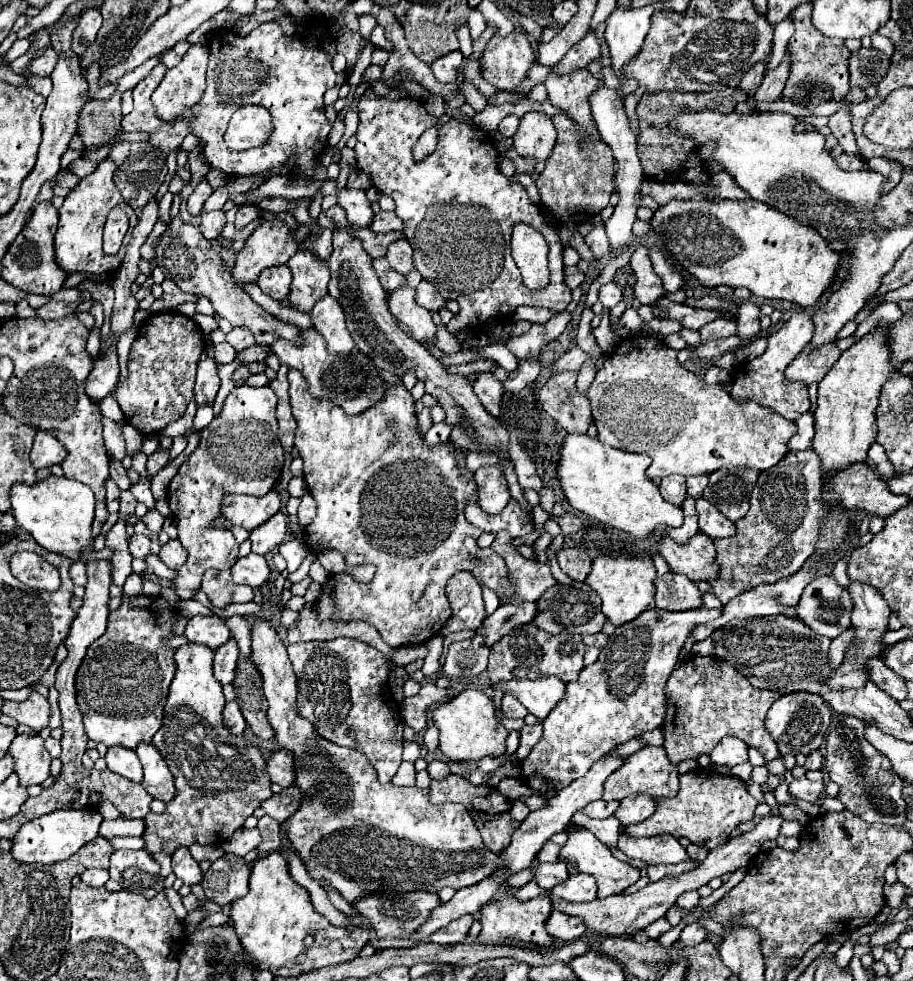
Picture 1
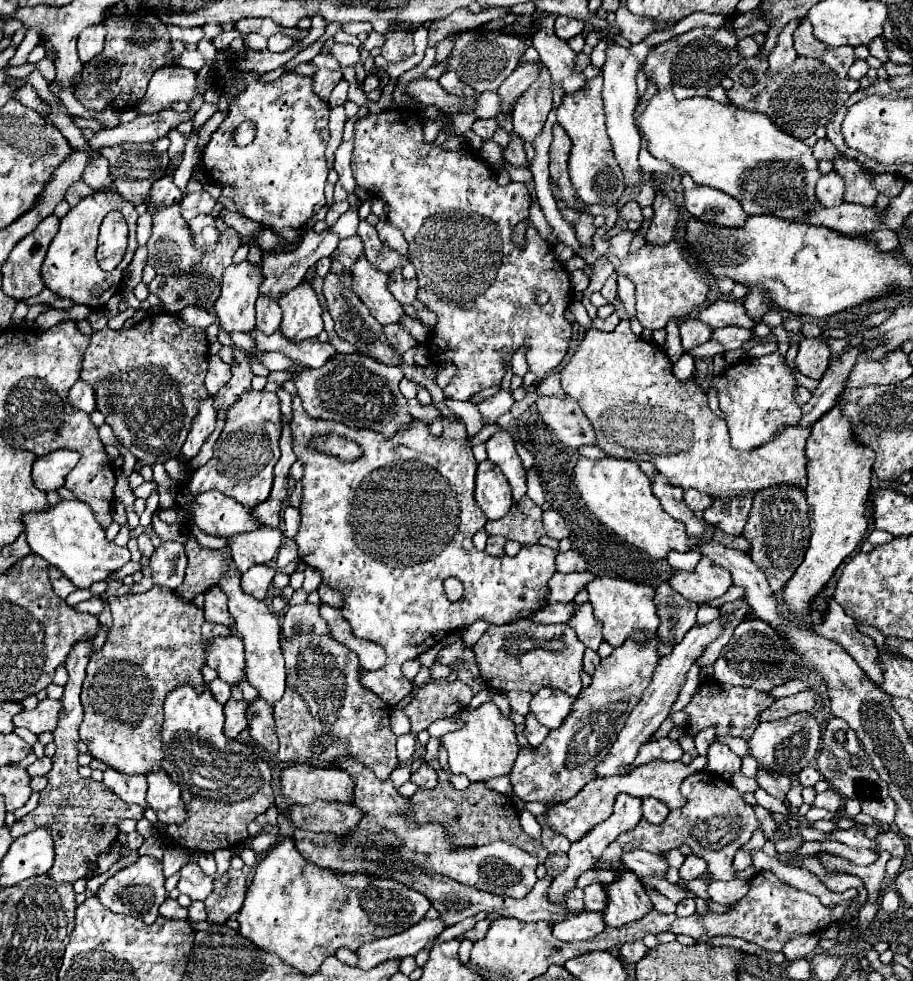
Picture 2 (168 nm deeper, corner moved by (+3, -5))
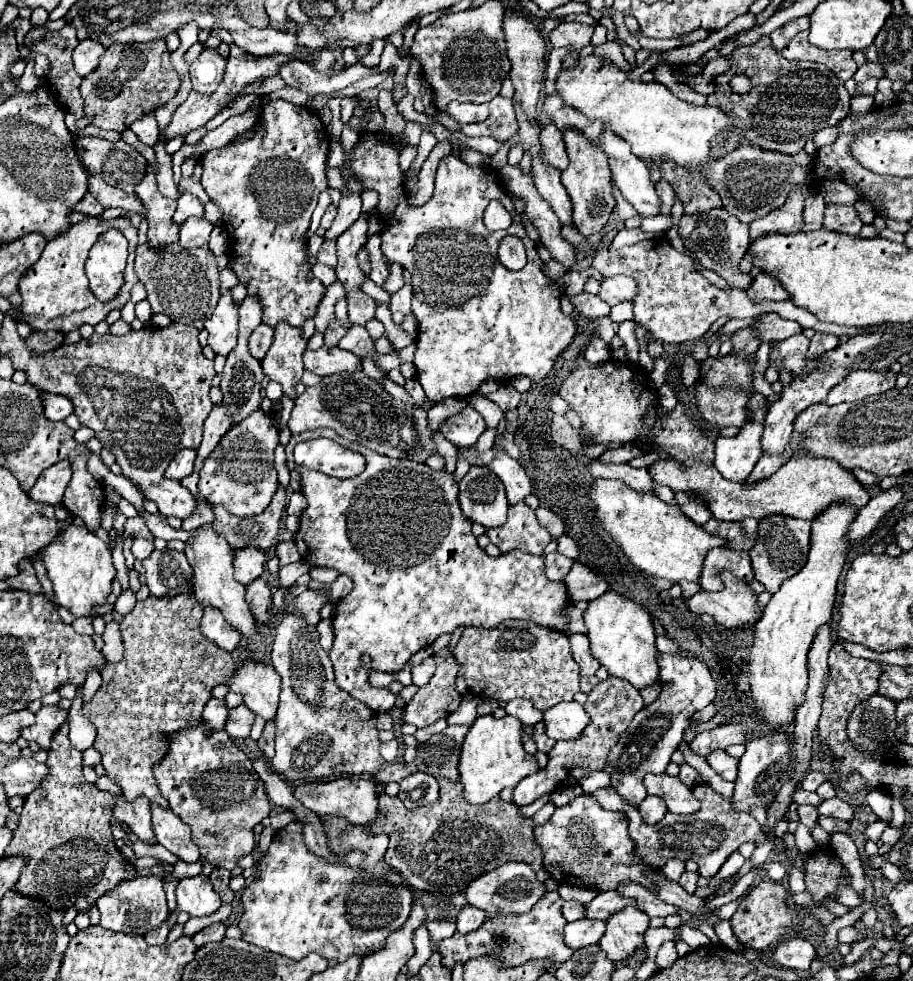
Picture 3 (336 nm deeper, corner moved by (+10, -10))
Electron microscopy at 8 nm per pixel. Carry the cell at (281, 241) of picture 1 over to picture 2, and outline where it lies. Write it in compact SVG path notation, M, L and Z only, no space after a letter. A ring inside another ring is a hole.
M247 259L233 263L223 273L221 295L215 301L215 311L221 327L231 331L249 331L255 327L255 299L263 283L261 265L253 265Z

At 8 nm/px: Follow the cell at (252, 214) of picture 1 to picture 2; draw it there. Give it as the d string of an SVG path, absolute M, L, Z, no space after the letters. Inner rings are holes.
M225 229L219 237L219 245L215 251L211 251L211 255L205 255L203 261L199 263L197 271L191 271L191 275L187 275L187 279L163 279L163 275L157 275L151 283L149 283L149 291L155 293L165 311L169 313L179 313L183 307L187 305L195 305L195 307L207 307L213 305L221 293L221 279L223 279L223 271L233 263L233 253L237 251L237 247L241 245L241 235L235 229Z

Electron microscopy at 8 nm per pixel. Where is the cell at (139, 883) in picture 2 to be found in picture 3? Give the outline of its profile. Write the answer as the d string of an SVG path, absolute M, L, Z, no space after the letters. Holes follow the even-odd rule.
M138 876L138 880L126 880L116 890L104 894L104 898L96 902L96 906L100 910L102 928L134 936L144 936L150 930L158 930L170 914L162 888L162 878L158 876Z

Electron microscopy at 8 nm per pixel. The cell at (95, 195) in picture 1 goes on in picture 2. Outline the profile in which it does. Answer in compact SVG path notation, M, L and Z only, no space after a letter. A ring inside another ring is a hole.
M93 191L93 195L83 197L75 207L71 207L71 211L61 219L61 227L59 233L53 237L47 257L43 261L41 267L41 275L43 281L49 289L53 289L55 293L59 293L61 297L71 297L75 303L83 303L89 305L93 309L105 307L107 301L117 293L121 277L123 277L123 269L127 269L127 265L131 263L133 256L139 246L135 241L135 223L137 223L137 211L129 201L123 201L121 195L117 191ZM109 211L119 211L123 213L125 221L127 221L129 236L127 251L119 263L121 269L115 269L111 273L103 271L97 265L95 259L95 249L97 249L97 233L99 233L99 225L103 221L103 217Z

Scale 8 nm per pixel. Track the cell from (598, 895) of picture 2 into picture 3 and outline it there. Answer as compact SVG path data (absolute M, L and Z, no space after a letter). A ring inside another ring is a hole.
M600 892L588 906L586 906L586 916L588 918L600 918L600 920L608 920L612 914L634 906L638 908L638 902L634 898L626 898L622 894L614 892Z

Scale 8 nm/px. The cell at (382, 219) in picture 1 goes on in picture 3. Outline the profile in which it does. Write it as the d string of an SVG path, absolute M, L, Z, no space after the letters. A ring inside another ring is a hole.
M390 262L390 276L388 276L388 280L382 284L382 288L392 296L392 294L398 292L402 286L404 286L404 280L402 280L402 266Z

